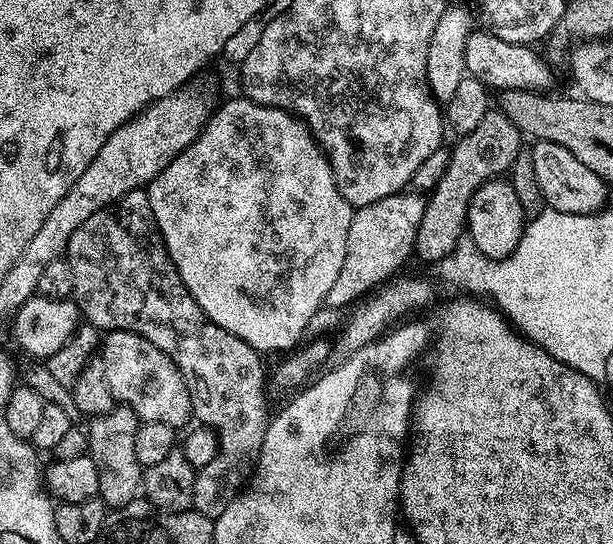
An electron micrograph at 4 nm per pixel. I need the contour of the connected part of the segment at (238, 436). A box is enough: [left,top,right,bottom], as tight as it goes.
[66,189,270,520]

